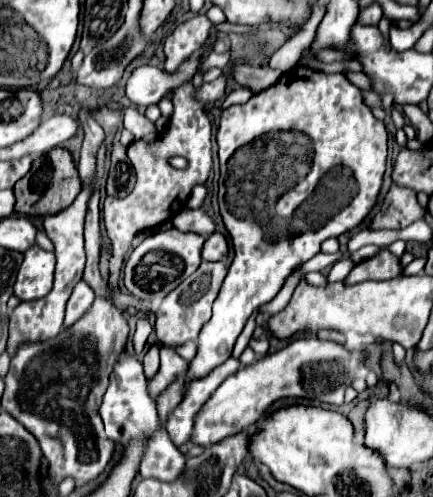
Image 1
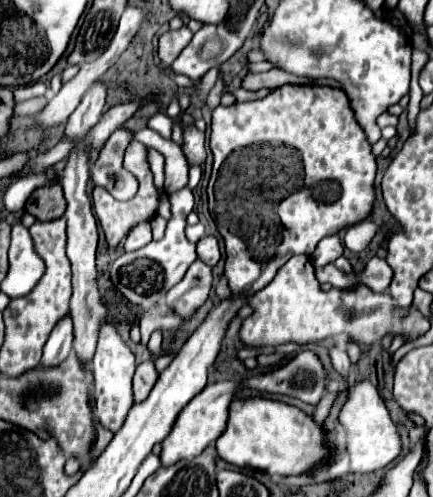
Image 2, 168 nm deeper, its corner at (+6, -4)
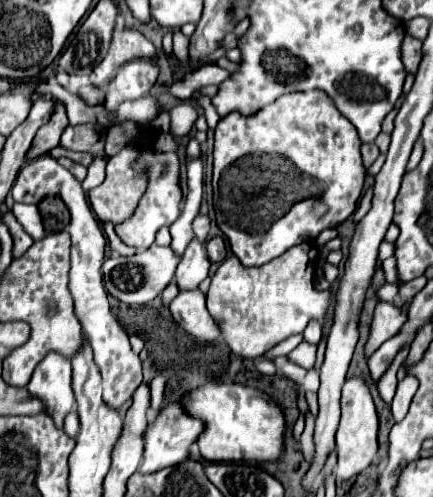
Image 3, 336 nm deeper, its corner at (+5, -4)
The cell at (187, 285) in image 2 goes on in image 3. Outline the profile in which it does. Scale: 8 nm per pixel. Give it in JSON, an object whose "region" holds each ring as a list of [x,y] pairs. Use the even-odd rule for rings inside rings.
{"region":[[[193,238],[189,242],[189,246],[185,248],[185,254],[183,254],[183,258],[177,266],[177,272],[175,272],[179,290],[197,288],[199,282],[209,276],[209,266],[211,266],[211,262],[207,258],[205,246],[197,238]]]}

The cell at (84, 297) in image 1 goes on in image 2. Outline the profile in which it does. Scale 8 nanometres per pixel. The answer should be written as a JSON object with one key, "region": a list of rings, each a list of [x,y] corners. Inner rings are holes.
{"region":[[[66,314],[54,326],[54,330],[46,342],[44,356],[42,356],[40,364],[60,364],[62,360],[66,360],[68,354],[72,352],[72,342],[74,342],[72,318],[70,318],[70,314]]]}

